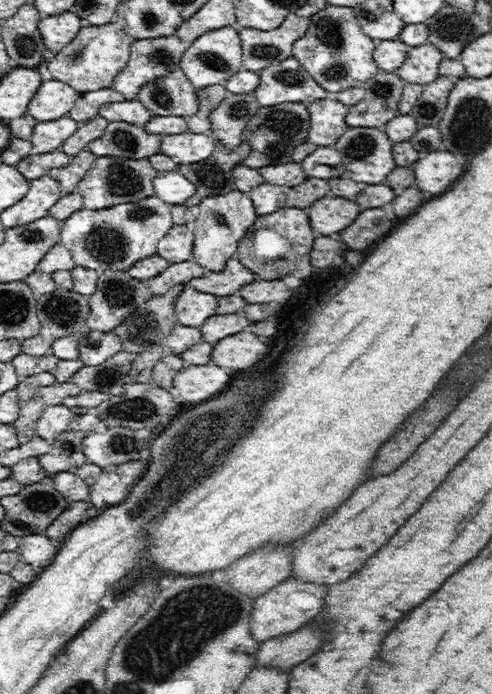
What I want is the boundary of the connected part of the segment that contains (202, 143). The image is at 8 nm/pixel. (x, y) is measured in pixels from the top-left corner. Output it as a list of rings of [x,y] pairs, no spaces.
[[[192,133],[165,135],[160,152],[175,159],[179,164],[192,164],[210,158],[214,152],[216,139],[211,133]]]

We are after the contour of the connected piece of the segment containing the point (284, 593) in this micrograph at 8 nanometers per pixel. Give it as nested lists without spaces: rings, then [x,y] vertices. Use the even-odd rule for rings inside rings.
[[[290,576],[280,584],[271,588],[268,592],[257,596],[253,600],[252,612],[250,612],[250,633],[261,643],[279,636],[288,634],[306,625],[316,614],[322,612],[324,596],[328,594],[327,584],[304,582]]]

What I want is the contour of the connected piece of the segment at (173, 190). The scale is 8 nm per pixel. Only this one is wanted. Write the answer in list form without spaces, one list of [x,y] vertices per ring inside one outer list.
[[[179,171],[158,174],[153,180],[153,185],[156,197],[169,206],[185,204],[197,189],[196,185],[192,184]]]

